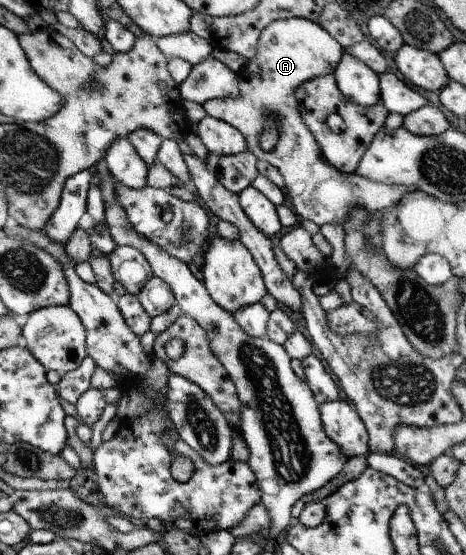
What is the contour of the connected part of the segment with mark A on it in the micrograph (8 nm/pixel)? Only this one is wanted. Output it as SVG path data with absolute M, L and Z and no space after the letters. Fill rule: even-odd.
M287 18L286 20L277 20L269 25L264 33L261 34L257 53L253 58L247 59L245 66L236 73L238 79L238 88L240 94L237 98L226 97L225 99L212 99L203 104L208 116L227 122L230 126L239 130L247 140L247 150L257 158L269 162L275 166L281 174L285 184L286 201L299 219L307 220L321 227L325 224L340 224L349 218L349 214L354 207L363 208L368 213L382 212L395 206L405 194L417 190L405 186L387 185L379 182L371 182L359 174L345 174L339 168L332 166L325 158L321 160L322 149L317 143L317 138L309 130L305 120L301 118L300 106L297 103L296 90L311 80L319 76L334 74L337 66L343 57L343 48L340 43L328 31L323 30L319 23L312 22L311 19L305 18ZM271 110L275 112L282 120L277 122L279 130L279 140L275 148L270 153L265 153L259 146L259 136L261 130L265 127L264 113Z

